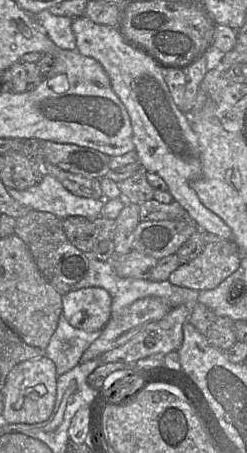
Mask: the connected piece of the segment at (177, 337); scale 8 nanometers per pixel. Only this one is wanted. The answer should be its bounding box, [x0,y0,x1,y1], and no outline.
[103,305,191,364]

